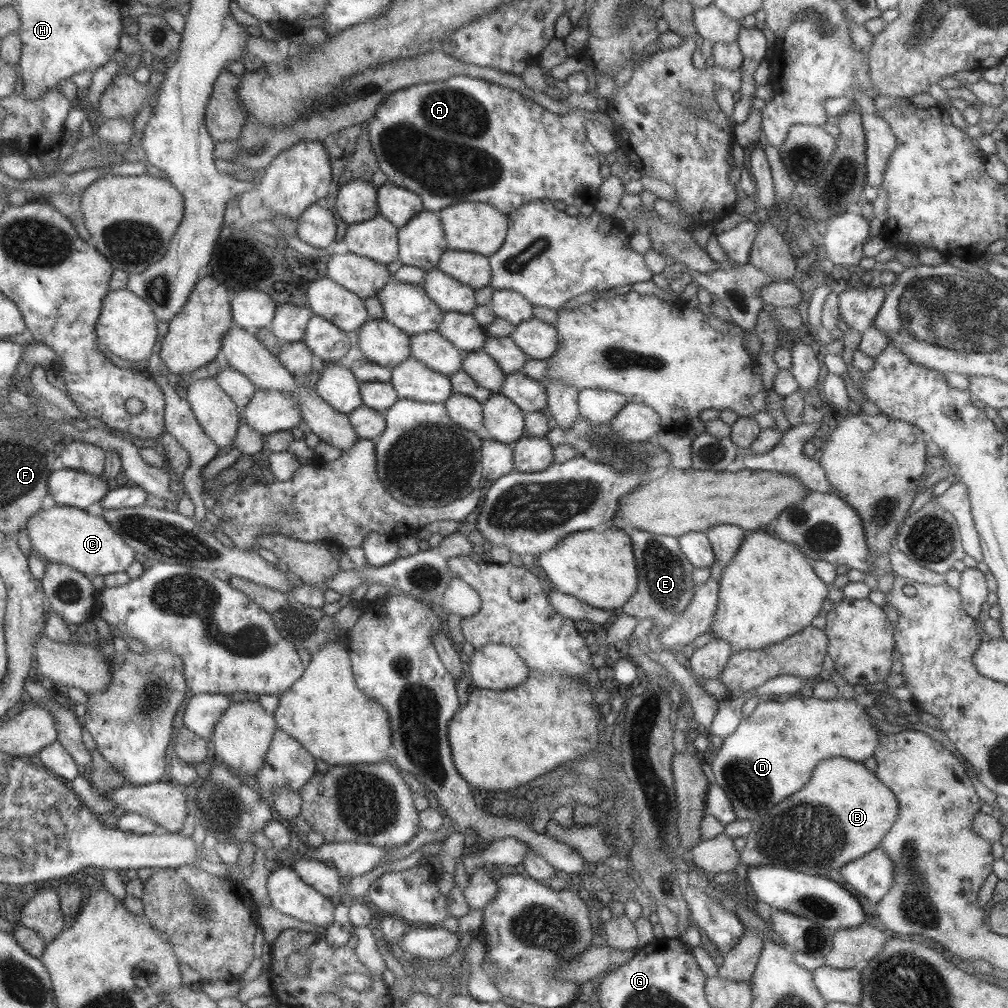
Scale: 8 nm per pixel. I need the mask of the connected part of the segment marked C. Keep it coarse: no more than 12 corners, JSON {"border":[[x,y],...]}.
{"border":[[55,504],[26,522],[41,559],[88,578],[135,551],[101,515]]}

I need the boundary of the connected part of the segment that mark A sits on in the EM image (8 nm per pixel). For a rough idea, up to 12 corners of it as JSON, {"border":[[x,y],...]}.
{"border":[[468,76],[389,93],[377,166],[437,214],[594,205],[584,122]]}

